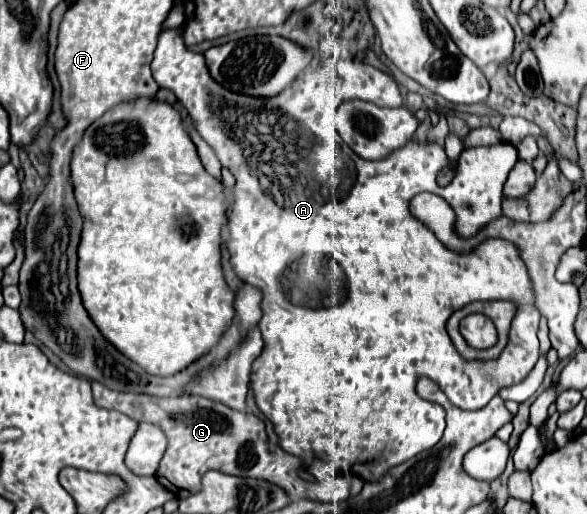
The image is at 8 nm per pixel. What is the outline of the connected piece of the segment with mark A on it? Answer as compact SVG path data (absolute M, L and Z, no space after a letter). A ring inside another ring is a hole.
M166 30L160 34L160 40L158 40L158 48L156 48L156 54L154 54L154 60L152 60L152 74L154 74L154 80L158 82L160 88L170 88L176 98L182 102L182 106L188 110L190 118L194 120L196 124L196 130L202 134L202 138L214 148L216 156L220 158L222 166L226 166L234 176L236 176L236 186L234 186L234 204L232 204L232 214L230 214L230 222L228 222L228 228L230 228L230 240L228 240L228 252L230 252L230 262L232 262L232 268L236 272L236 276L252 286L256 286L258 290L262 290L262 320L258 324L260 332L262 332L262 338L264 338L264 350L260 354L258 360L254 360L252 364L252 374L250 374L250 384L252 384L252 390L254 390L254 396L256 396L256 404L260 406L260 410L272 420L274 424L274 430L276 434L280 436L280 446L298 456L298 458L304 458L304 454L312 454L312 456L319 456L324 462L331 464L342 464L343 470L349 470L354 475L359 476L362 480L378 480L382 478L382 474L392 468L392 466L398 466L406 460L410 460L412 456L420 454L422 450L428 450L428 446L434 446L440 438L442 438L442 432L444 432L445 423L445 410L439 404L432 404L432 402L426 402L424 398L420 398L416 394L416 382L420 378L430 378L432 382L436 382L440 386L440 390L448 396L448 400L452 400L454 406L462 406L464 410L478 410L478 408L484 408L492 396L496 396L496 392L502 388L502 386L512 386L512 384L520 384L522 380L526 380L526 376L532 372L534 364L538 362L538 356L540 356L540 344L538 344L538 322L540 322L540 312L536 308L536 294L534 294L534 286L532 286L532 280L528 276L528 268L524 264L524 260L520 258L520 250L518 246L514 246L514 242L510 240L504 240L504 238L488 238L484 240L480 246L476 246L472 252L454 252L450 248L446 248L438 238L436 234L426 226L422 224L418 218L412 216L410 212L410 200L420 194L420 192L432 192L432 194L438 194L442 196L454 210L456 210L456 222L458 222L458 232L464 234L464 236L470 236L470 234L476 234L486 222L490 222L490 218L496 218L500 214L500 204L502 204L502 186L508 178L508 172L512 170L512 166L518 162L518 152L516 148L510 144L510 142L500 142L500 144L494 144L494 146L474 146L474 148L466 148L462 154L460 154L460 166L456 168L456 178L452 180L450 186L446 188L440 188L436 184L436 174L448 166L448 158L444 154L444 148L436 142L414 142L414 140L408 140L400 150L394 150L388 158L384 160L362 160L358 158L354 152L342 152L342 158L338 160L338 176L316 176L316 160L314 160L314 152L304 152L304 150L312 150L316 146L316 138L314 134L308 130L308 122L314 120L320 110L326 110L326 108L338 108L344 100L348 98L364 98L368 102L372 102L372 90L380 90L380 84L396 84L394 76L388 74L388 72L382 72L378 68L372 68L368 64L362 64L362 62L356 62L352 58L340 58L334 66L318 66L314 64L312 70L296 80L290 88L286 88L282 94L274 96L274 98L246 98L246 96L240 96L240 94L234 94L226 88L222 88L220 84L216 84L208 70L206 70L206 64L204 64L204 56L202 54L196 54L192 50L186 48L184 44L184 38L182 34L176 34L176 30ZM306 254L320 254L320 256L330 256L334 258L342 272L346 274L346 298L342 298L342 302L338 302L338 306L326 306L326 310L306 310L304 306L294 306L288 298L286 298L286 292L282 290L282 284L280 284L280 278L286 270L286 266L290 266L290 262L296 262L298 258L306 256ZM476 300L508 300L508 302L514 302L516 304L516 316L512 320L512 326L510 326L510 336L508 336L508 344L506 348L502 350L502 354L494 360L466 360L458 354L458 350L454 348L452 344L452 338L448 336L448 328L446 328L446 322L448 318L464 308L466 304L470 302L476 302Z

